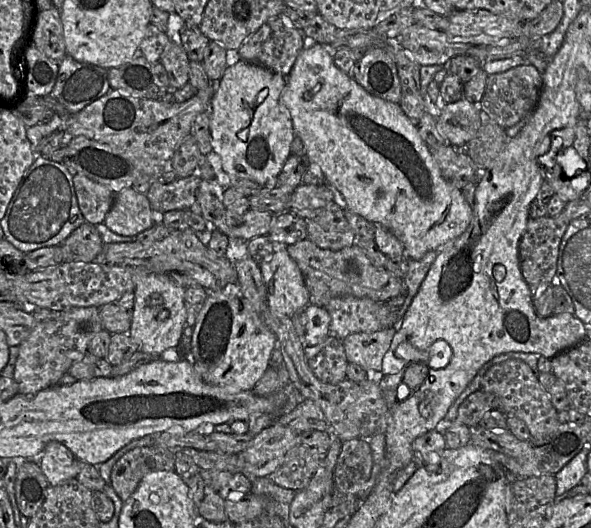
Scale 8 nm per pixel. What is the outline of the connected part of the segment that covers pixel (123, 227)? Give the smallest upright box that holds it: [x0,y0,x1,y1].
[104,187,163,237]

